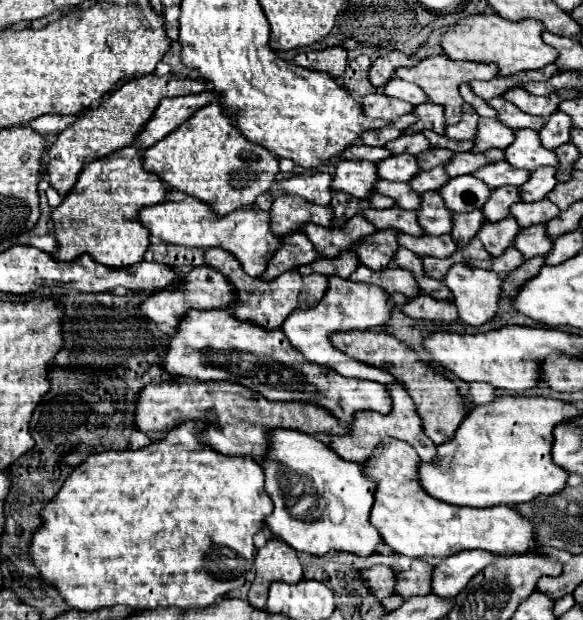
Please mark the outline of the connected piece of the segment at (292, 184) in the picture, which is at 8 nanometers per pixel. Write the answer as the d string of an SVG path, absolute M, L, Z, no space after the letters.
M325 172L297 174L293 178L281 180L281 186L287 194L299 194L299 196L305 196L307 200L311 200L313 204L327 206L331 202L331 194L333 194L331 180L333 180L333 174L325 174Z

